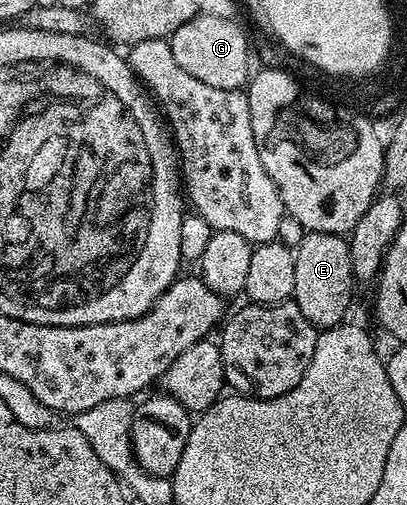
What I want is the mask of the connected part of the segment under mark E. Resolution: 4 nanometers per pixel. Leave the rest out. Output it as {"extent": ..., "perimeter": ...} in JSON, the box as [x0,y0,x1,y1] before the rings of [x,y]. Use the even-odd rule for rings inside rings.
{"extent":[293,232,357,330],"perimeter":[[[304,232],[301,243],[294,250],[295,266],[293,267],[293,300],[309,323],[320,330],[332,329],[340,324],[351,305],[351,288],[357,285],[353,263],[349,259],[348,238],[338,233],[309,233]]]}

